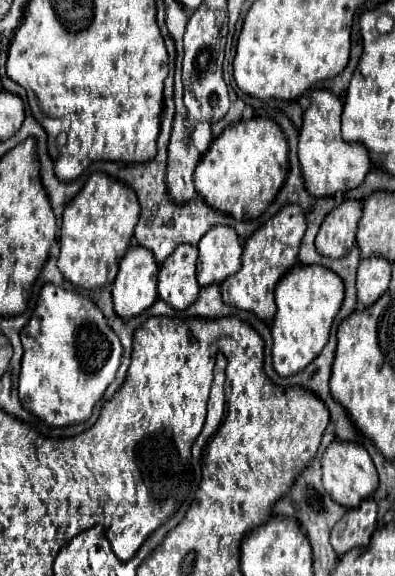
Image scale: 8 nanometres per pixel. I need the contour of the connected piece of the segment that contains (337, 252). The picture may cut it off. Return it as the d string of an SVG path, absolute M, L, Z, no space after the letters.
M344 201L336 209L332 209L326 215L316 237L318 253L332 259L348 255L348 251L354 247L360 217L362 217L360 201Z

